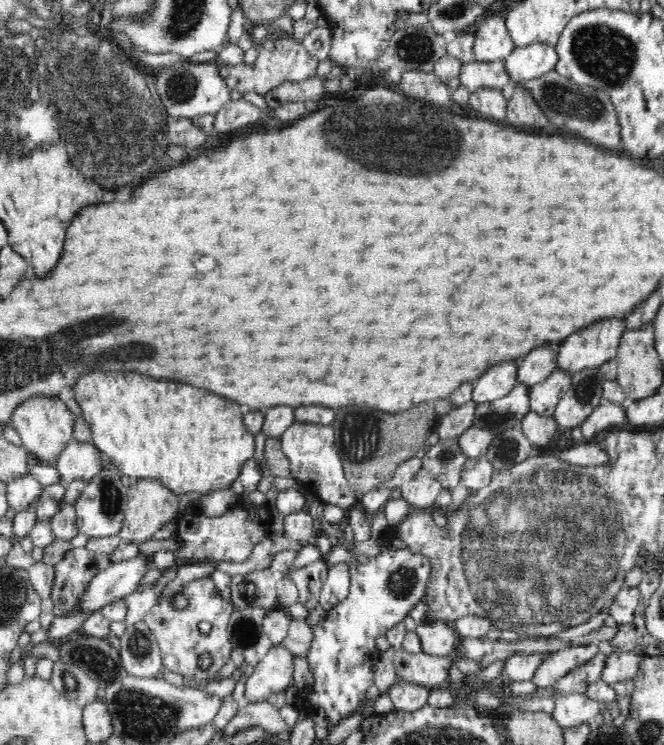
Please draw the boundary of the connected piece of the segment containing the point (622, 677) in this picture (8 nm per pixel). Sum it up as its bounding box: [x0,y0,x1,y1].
[601,652,644,685]

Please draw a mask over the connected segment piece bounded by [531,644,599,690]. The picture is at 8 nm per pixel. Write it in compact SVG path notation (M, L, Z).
M598 644L570 646L559 651L554 650L553 655L550 655L541 664L541 667L538 667L531 682L538 690L548 689L554 682L568 675L576 667L581 667L592 660L598 651Z

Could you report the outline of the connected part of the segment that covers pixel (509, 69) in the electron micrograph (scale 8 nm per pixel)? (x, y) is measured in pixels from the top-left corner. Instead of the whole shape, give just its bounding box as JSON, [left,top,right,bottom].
[504,43,558,84]

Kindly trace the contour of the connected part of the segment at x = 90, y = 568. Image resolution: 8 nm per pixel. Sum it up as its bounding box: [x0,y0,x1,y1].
[48,547,111,617]

